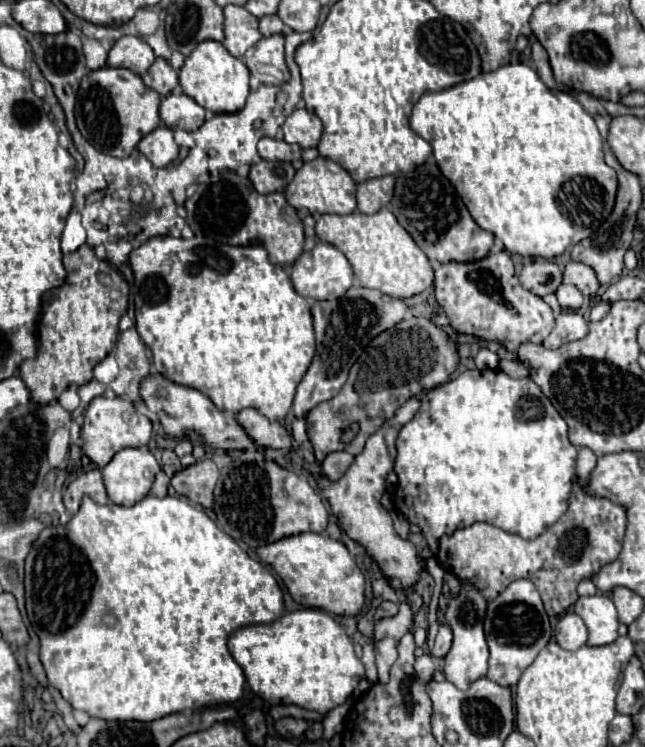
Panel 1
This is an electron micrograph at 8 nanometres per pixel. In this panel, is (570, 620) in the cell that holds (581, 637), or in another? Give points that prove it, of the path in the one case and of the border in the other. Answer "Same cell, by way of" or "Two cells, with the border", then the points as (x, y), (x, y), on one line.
Same cell, by way of (578, 637)

